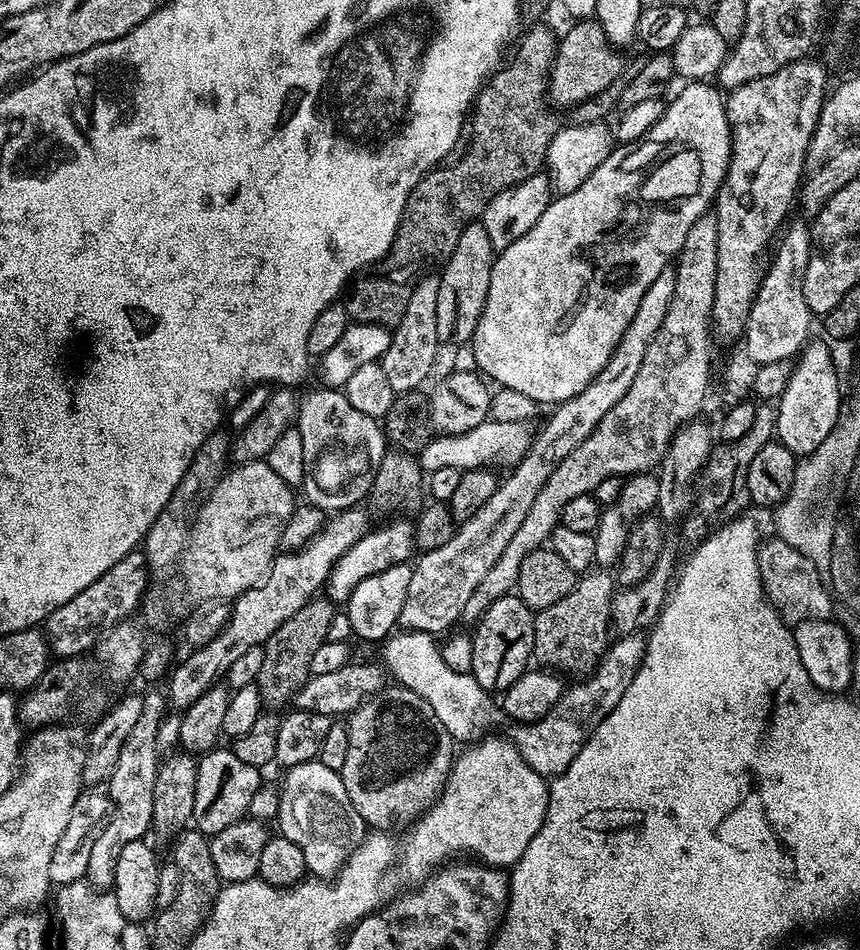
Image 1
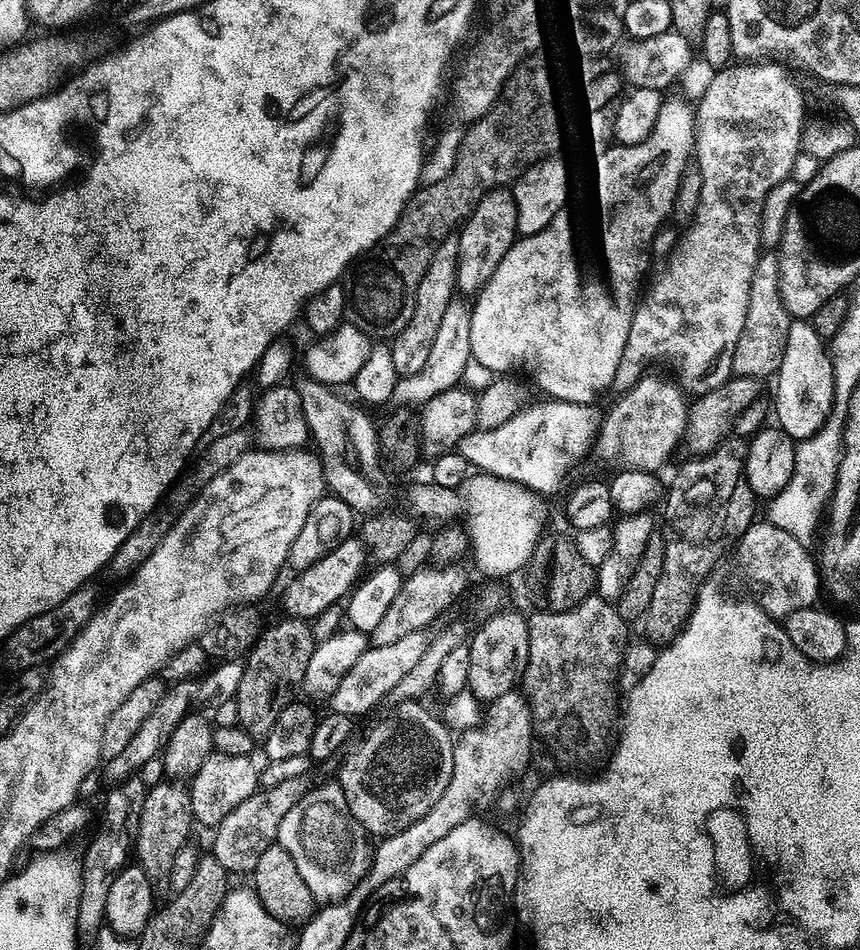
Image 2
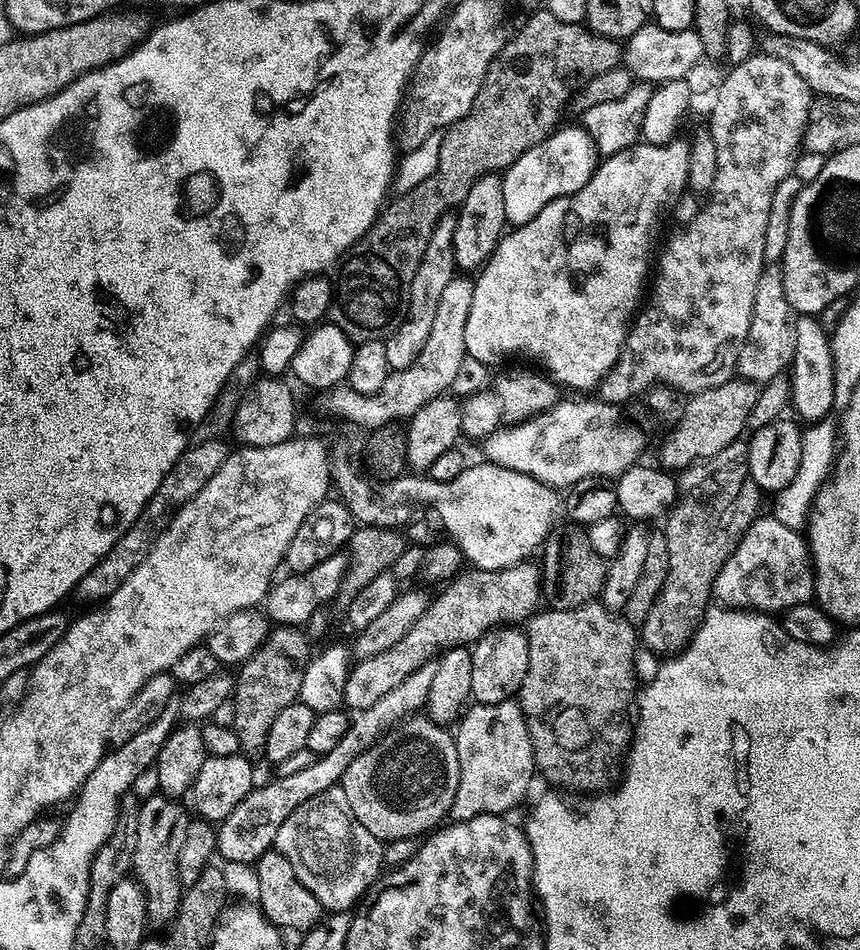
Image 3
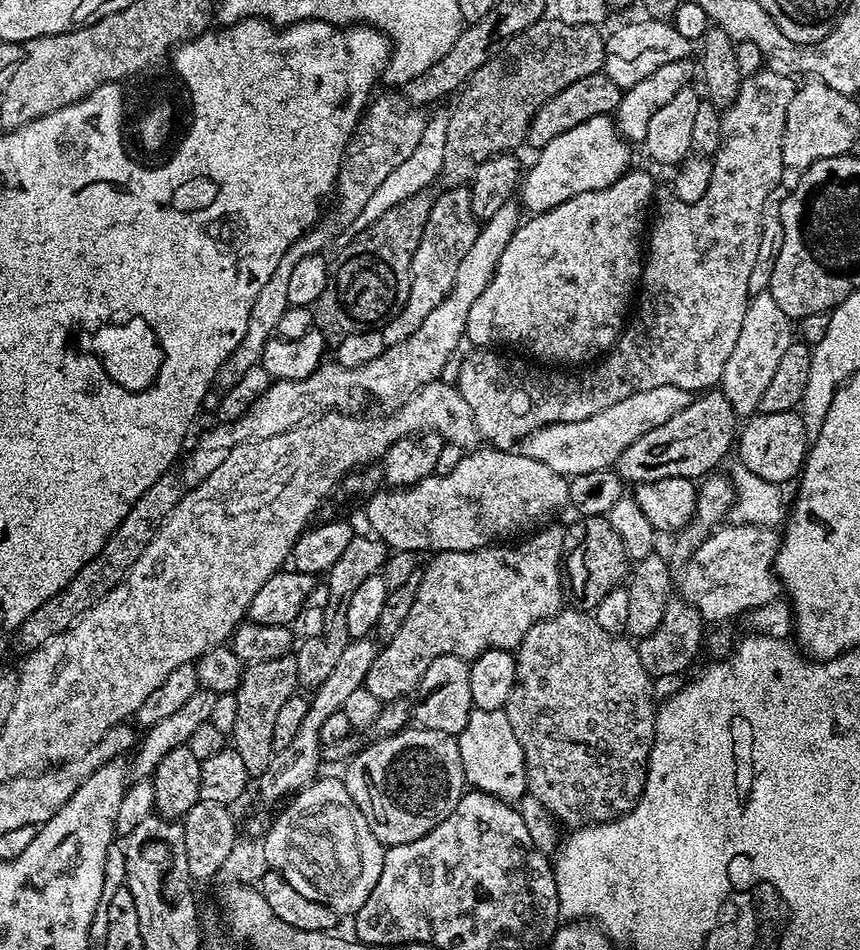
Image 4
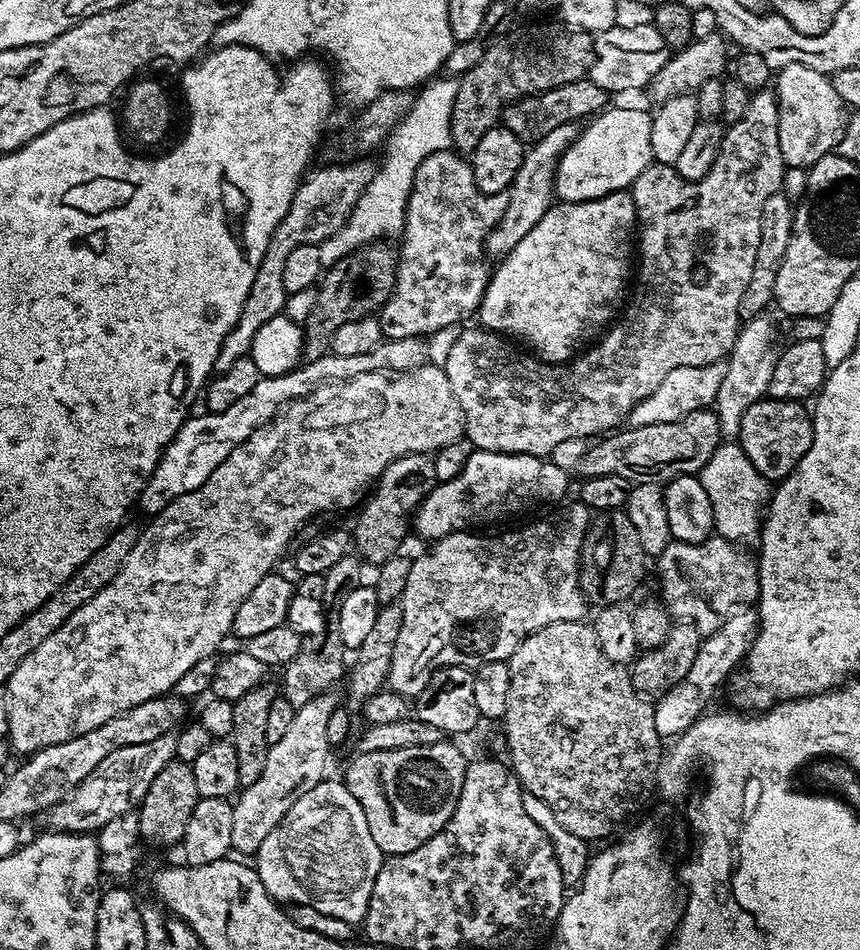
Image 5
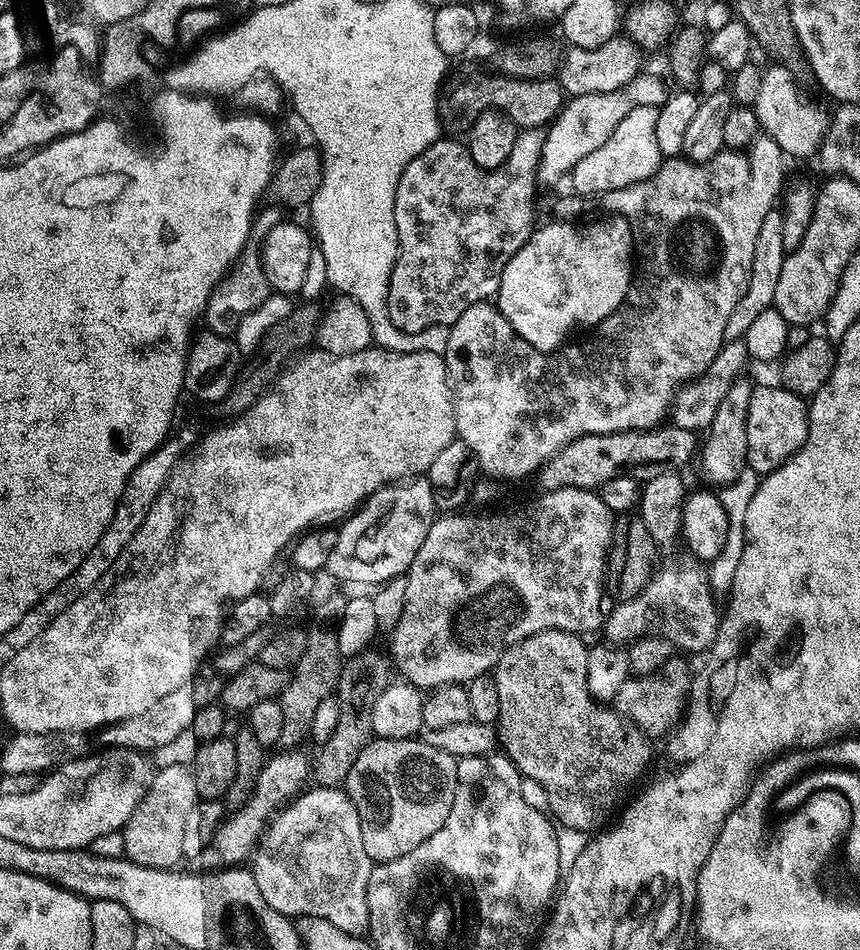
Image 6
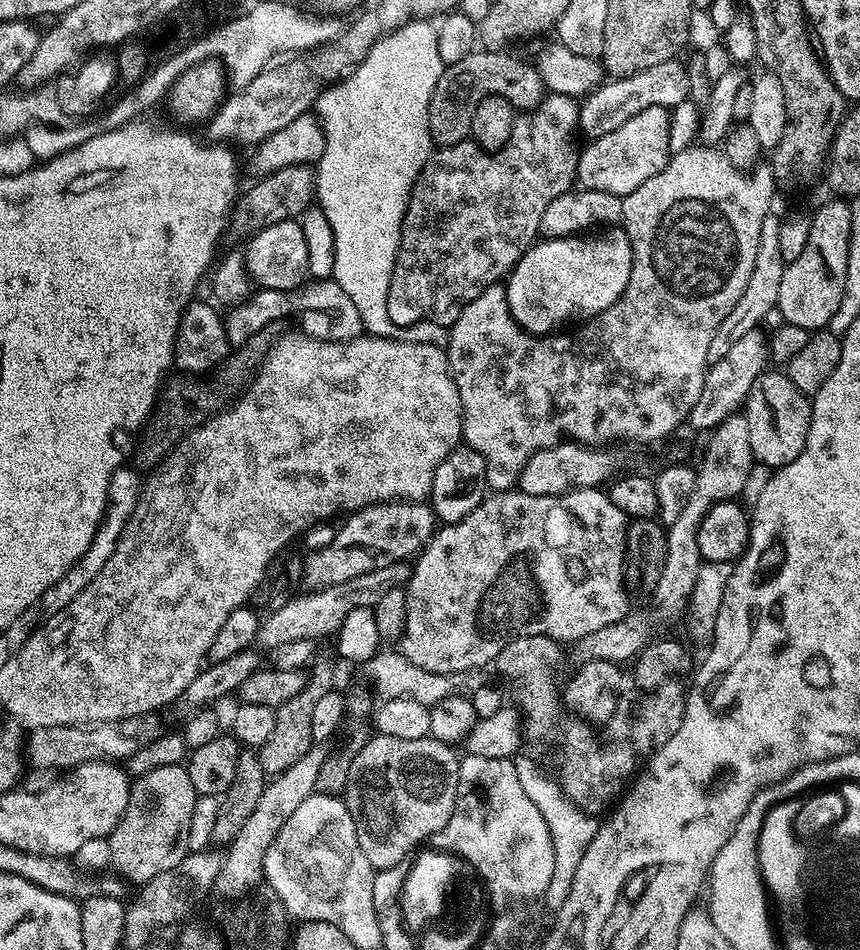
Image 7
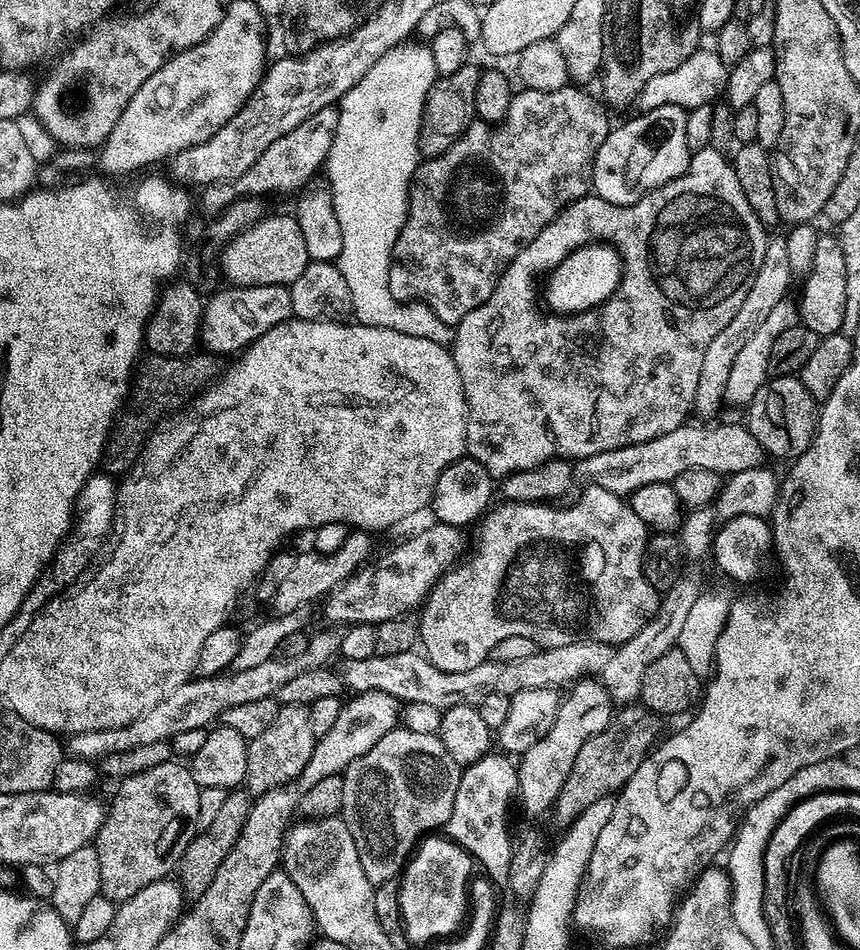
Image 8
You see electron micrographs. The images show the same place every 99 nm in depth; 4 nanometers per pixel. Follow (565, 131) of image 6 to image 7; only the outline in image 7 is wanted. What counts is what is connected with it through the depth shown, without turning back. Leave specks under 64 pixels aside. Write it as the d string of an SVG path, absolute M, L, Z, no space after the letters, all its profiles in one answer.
M679 59L667 60L658 66L650 66L632 76L612 78L604 82L597 90L583 97L580 104L581 133L585 132L588 138L605 136L610 130L618 130L622 122L630 122L634 114L642 114L642 110L650 110L650 106L662 106L669 110L689 99L688 78L685 65Z

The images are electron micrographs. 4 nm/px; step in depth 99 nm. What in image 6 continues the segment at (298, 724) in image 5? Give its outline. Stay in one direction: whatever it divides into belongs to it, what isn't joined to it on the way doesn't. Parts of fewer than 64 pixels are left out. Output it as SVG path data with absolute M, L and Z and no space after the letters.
M300 750L280 751L272 754L277 754L277 756L269 755L265 759L262 774L258 774L256 785L253 786L248 801L225 819L224 823L220 825L220 829L214 834L210 846L206 846L206 850L202 850L202 854L198 858L201 869L219 870L243 865L255 853L261 836L268 831L268 825L272 823L276 813L309 783L309 753L307 756L304 752L296 752Z

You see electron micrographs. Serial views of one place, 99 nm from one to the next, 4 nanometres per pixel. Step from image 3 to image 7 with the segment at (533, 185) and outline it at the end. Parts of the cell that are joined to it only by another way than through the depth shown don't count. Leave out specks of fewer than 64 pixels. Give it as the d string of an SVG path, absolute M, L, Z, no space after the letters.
M650 106L650 110L634 114L630 122L622 122L618 130L610 130L610 134L595 137L589 143L592 145L585 152L583 149L578 156L576 179L579 187L619 196L638 190L646 178L654 178L654 174L661 172L668 164L671 118L669 109Z

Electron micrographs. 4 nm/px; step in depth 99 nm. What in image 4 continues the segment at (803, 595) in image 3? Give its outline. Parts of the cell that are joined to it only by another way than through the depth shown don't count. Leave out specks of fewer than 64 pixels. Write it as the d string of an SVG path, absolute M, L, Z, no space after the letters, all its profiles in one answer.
M725 523L716 529L694 550L689 560L683 561L684 573L678 576L678 592L683 599L694 607L704 617L705 621L732 620L741 617L752 609L764 607L781 595L782 585L776 578L776 555L780 549L781 537L775 527L764 527L754 524Z

